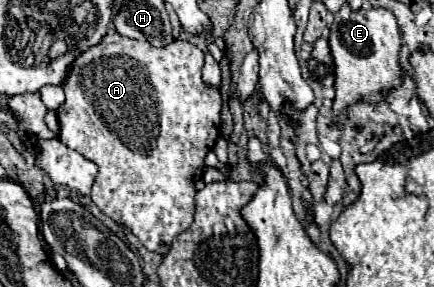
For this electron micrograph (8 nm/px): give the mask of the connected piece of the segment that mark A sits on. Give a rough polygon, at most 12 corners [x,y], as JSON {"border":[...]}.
{"border":[[113,27],[63,83],[91,199],[167,255],[221,95],[189,41]]}

